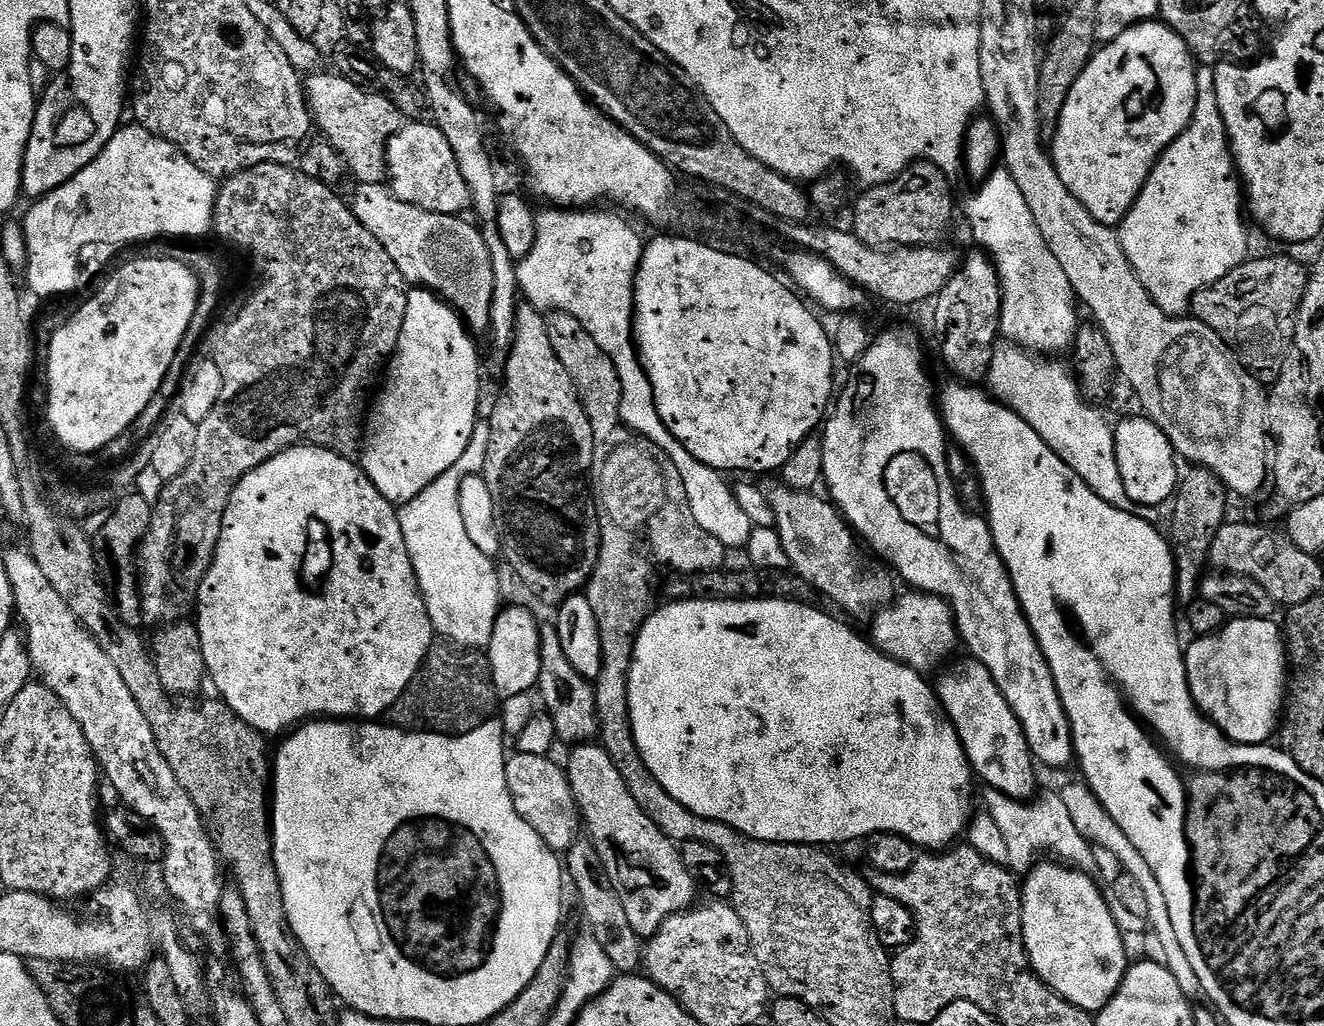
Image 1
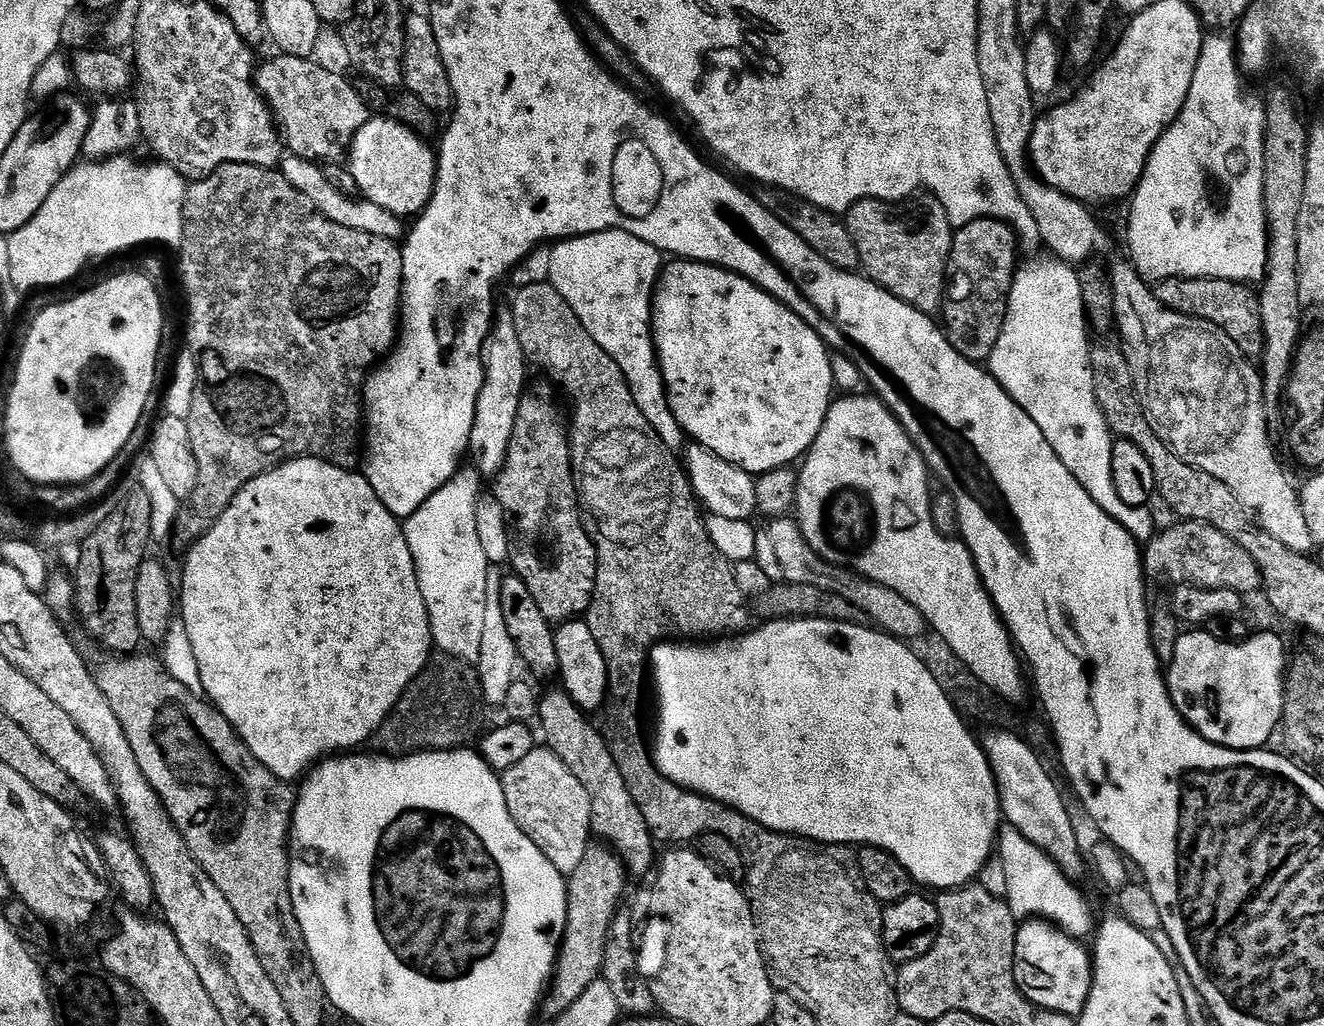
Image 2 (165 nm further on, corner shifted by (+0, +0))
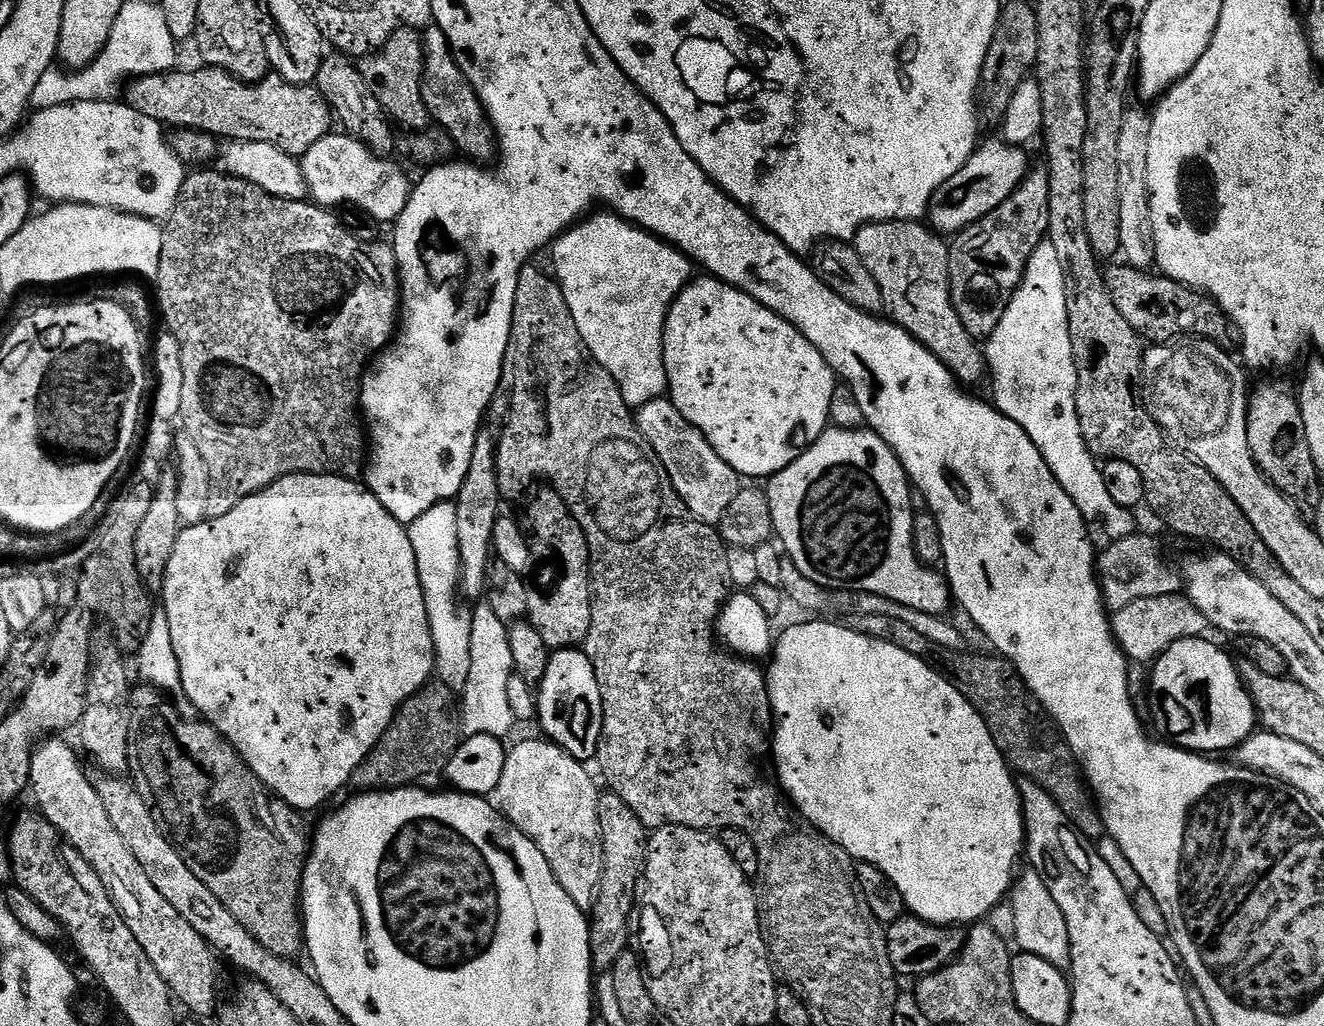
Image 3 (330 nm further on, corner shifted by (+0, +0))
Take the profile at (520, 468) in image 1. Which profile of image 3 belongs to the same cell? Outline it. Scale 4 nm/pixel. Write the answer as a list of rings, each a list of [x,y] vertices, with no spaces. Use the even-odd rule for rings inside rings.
[[[551,486],[541,492],[524,508],[522,527],[524,536],[537,561],[545,560],[560,571],[552,592],[529,591],[528,623],[538,630],[549,650],[580,648],[590,634],[592,617],[592,570],[588,563],[588,543],[582,526],[572,517],[568,503]]]

